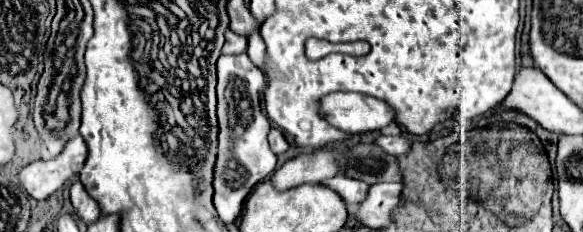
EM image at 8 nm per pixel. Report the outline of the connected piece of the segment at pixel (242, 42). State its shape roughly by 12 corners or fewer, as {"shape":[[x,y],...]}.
{"shape":[[226,31],[222,53],[246,51],[246,37]]}

